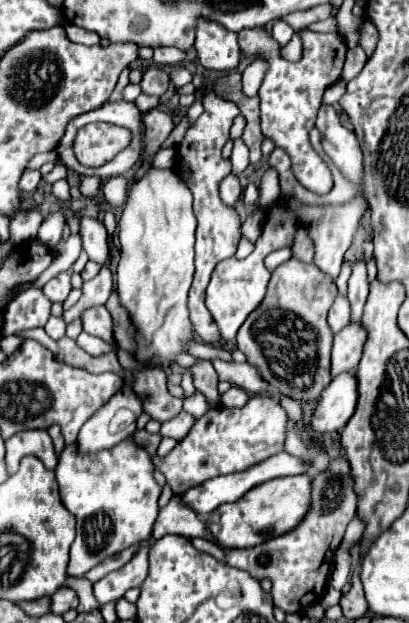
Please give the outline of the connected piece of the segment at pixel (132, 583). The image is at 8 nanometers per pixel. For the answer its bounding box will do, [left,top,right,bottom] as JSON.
[92,547,148,605]

